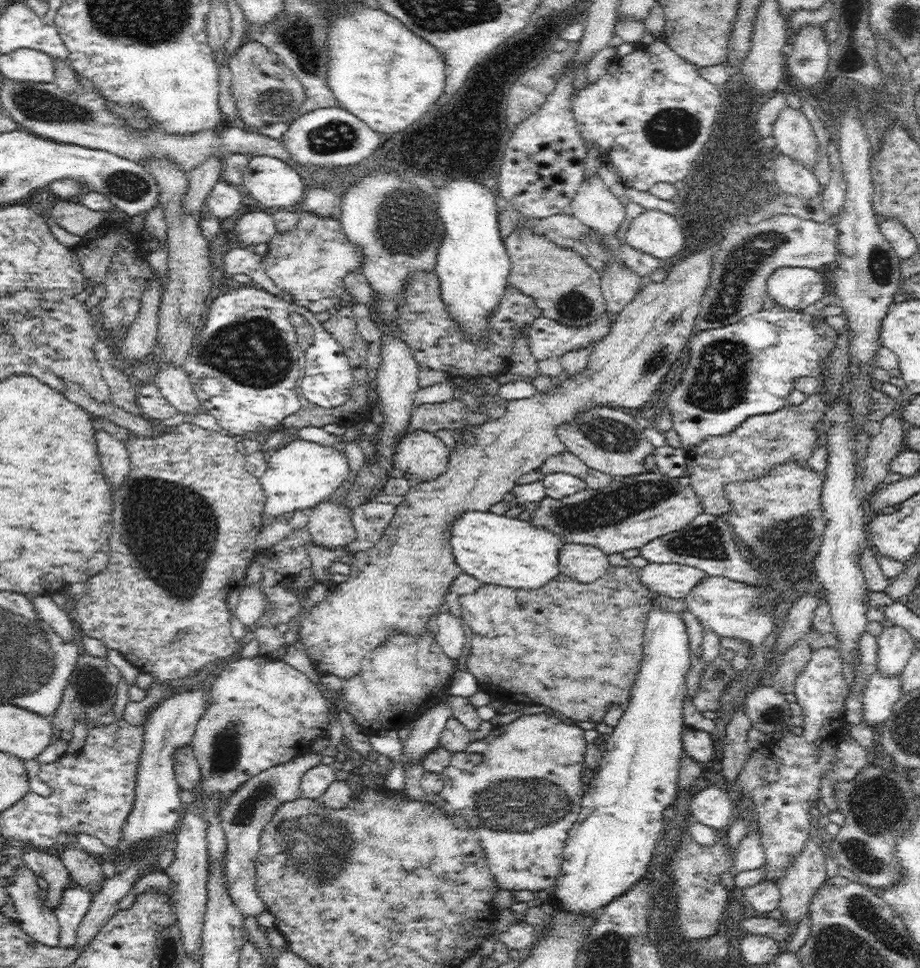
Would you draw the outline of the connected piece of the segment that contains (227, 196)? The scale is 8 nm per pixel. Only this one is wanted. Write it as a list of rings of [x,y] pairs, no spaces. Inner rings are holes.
[[[218,182],[209,192],[204,206],[216,218],[224,219],[236,214],[242,204],[242,194],[238,188],[226,182]]]

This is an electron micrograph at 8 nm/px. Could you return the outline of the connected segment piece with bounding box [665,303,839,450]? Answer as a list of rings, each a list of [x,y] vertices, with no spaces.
[[[778,303],[724,328],[694,333],[689,342],[690,362],[683,372],[682,382],[669,388],[665,407],[672,413],[673,429],[680,436],[681,447],[693,449],[706,437],[732,432],[750,416],[766,415],[784,408],[789,403],[788,396],[795,389],[794,382],[797,378],[820,376],[820,364],[832,354],[838,334],[825,321],[819,324],[814,315]]]

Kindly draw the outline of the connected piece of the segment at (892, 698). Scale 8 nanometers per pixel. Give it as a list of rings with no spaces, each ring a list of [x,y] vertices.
[[[880,672],[870,676],[864,690],[859,696],[862,698],[862,722],[877,729],[892,714],[893,706],[901,697],[900,677],[883,676]]]

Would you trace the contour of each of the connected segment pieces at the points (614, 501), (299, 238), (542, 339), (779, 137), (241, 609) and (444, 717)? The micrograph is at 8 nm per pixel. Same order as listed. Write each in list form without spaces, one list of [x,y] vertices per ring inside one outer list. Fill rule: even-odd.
[[[644,470],[634,476],[625,476],[601,489],[584,489],[561,499],[546,495],[531,513],[534,527],[546,528],[562,537],[564,543],[598,546],[606,555],[642,549],[663,535],[670,535],[688,526],[703,506],[694,489],[680,485],[679,477],[672,478],[660,472]]]
[[[299,208],[299,221],[295,229],[278,233],[267,242],[267,253],[261,260],[266,275],[285,292],[298,300],[314,302],[320,298],[339,298],[347,292],[344,276],[359,270],[362,264],[362,249],[348,241],[340,219],[321,217],[312,211]]]
[[[602,313],[601,317],[594,324],[573,328],[540,315],[526,331],[529,349],[539,361],[558,359],[566,352],[595,346],[613,328],[613,320],[608,317],[608,313]]]
[[[784,108],[773,127],[776,150],[814,172],[818,141],[801,110]]]
[[[258,582],[249,586],[240,587],[240,599],[235,606],[235,615],[240,622],[252,630],[257,620],[265,613],[268,604],[266,595],[262,591],[262,584]]]
[[[440,700],[428,707],[412,722],[413,727],[403,740],[401,764],[418,764],[424,760],[428,752],[439,746],[440,736],[445,729],[447,720],[452,717],[447,700]]]

